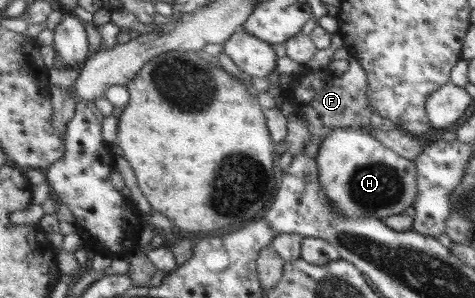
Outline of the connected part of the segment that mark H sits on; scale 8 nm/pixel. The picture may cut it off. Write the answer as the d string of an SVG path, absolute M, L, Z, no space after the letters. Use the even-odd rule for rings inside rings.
M333 128L321 142L316 164L318 178L328 202L349 219L376 217L380 220L403 214L417 195L414 160L401 157L361 128Z

